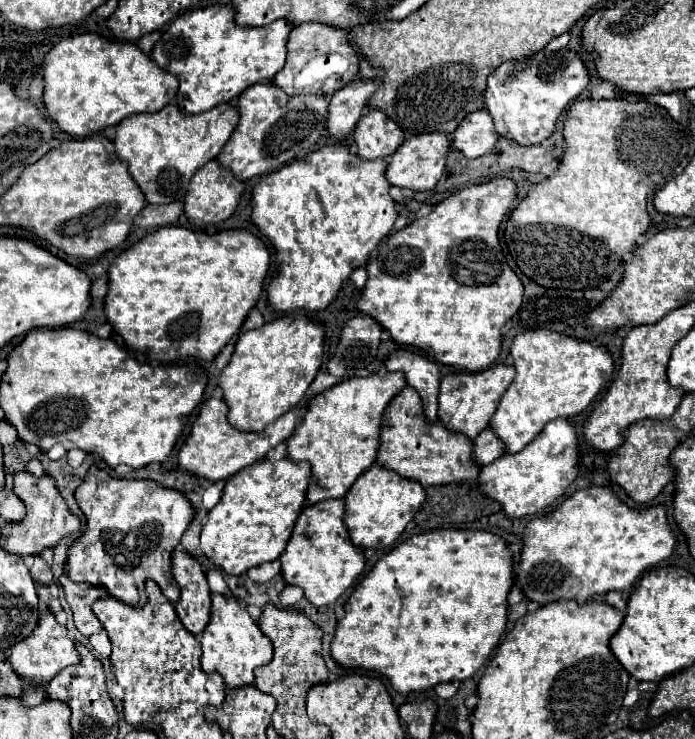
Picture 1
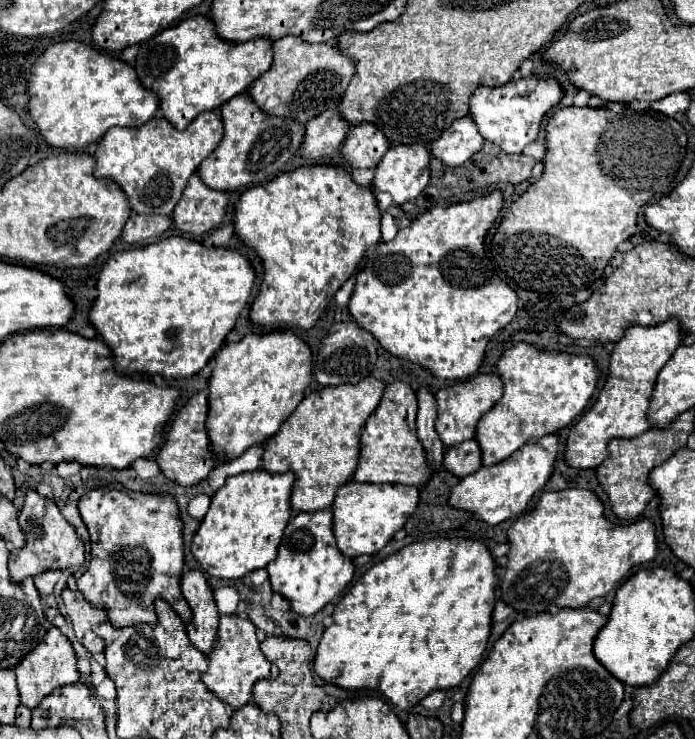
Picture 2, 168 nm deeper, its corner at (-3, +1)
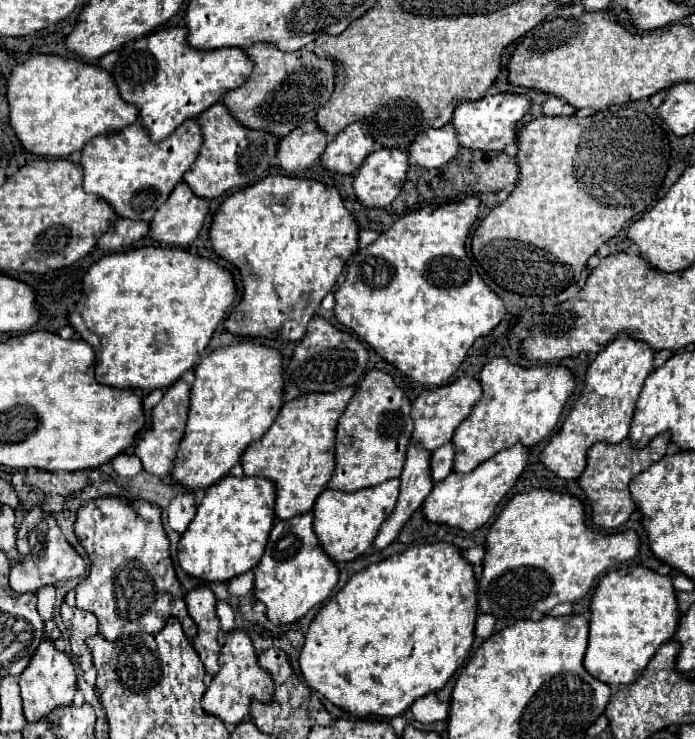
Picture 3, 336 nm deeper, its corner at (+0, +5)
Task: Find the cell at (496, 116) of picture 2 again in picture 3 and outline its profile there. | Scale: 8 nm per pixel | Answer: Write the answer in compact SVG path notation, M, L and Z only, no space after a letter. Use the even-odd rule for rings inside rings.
M497 92L487 94L479 100L459 102L453 114L453 126L459 134L459 140L467 148L479 148L479 150L495 150L503 152L507 144L517 142L517 124L521 118L531 110L531 98L525 94L511 94L511 92Z

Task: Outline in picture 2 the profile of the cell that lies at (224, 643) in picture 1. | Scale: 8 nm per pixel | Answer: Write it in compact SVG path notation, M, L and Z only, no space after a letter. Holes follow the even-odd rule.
M222 616L218 628L218 644L208 656L208 670L202 674L204 686L226 706L238 710L252 700L252 686L262 678L276 678L278 668L266 660L260 650L256 628L250 620L238 620L236 616Z

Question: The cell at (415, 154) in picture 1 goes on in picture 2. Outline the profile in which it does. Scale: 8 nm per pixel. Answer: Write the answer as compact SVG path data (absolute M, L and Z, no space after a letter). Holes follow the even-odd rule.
M422 144L390 148L376 166L372 188L388 192L394 204L414 200L430 182L430 150Z

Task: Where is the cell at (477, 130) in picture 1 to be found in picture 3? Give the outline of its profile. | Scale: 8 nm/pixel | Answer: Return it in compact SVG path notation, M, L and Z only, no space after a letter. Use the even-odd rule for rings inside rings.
M447 124L443 128L427 128L417 134L415 142L409 146L411 166L439 168L451 162L461 150L455 126Z

